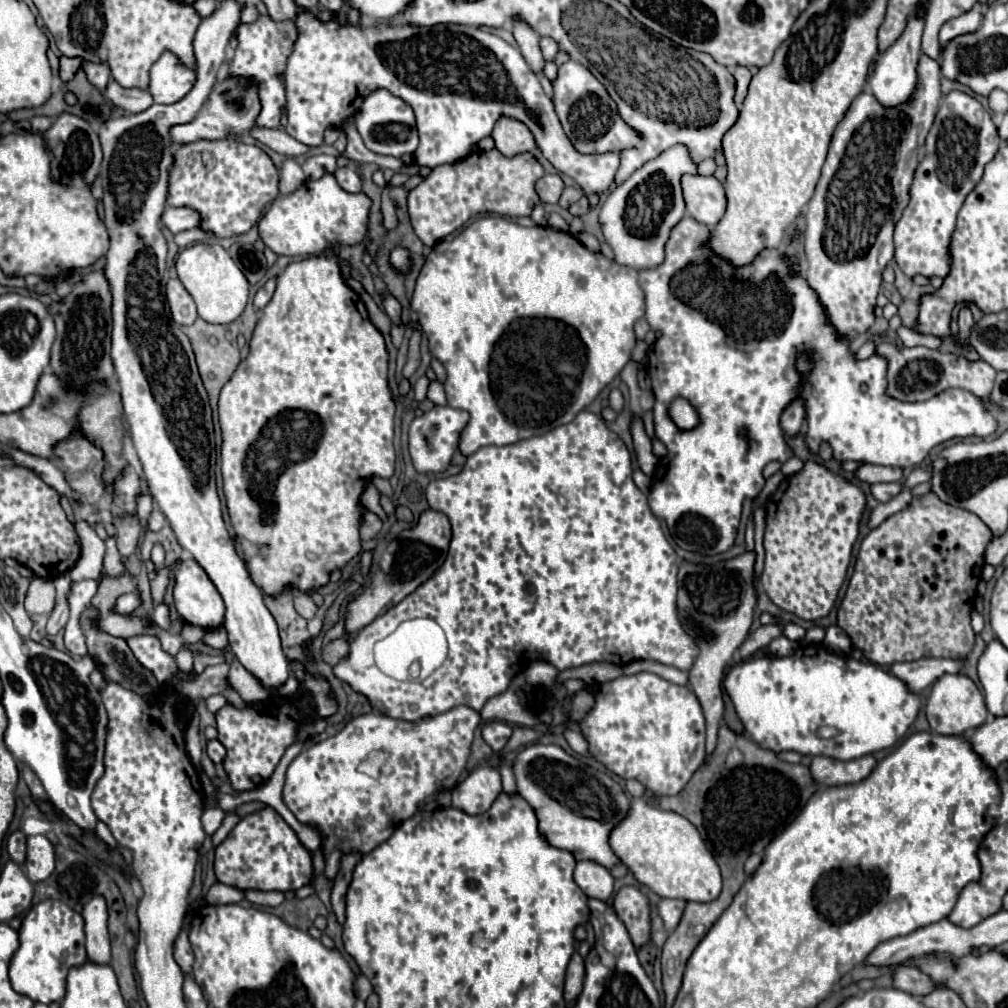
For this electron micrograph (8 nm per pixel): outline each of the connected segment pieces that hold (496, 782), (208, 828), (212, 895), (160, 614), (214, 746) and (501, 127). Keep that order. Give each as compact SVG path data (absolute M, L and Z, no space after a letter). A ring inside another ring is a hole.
M478 767L452 789L452 807L468 815L480 815L490 809L500 793L502 781L498 769Z
M206 807L204 809L204 815L202 815L202 825L204 825L204 831L208 835L214 835L216 829L222 825L222 819L224 819L224 811L218 809L218 807Z
M216 881L204 895L204 901L208 905L230 905L230 903L240 903L242 899L244 899L244 893L240 889L222 885L220 881Z
M160 603L156 609L154 609L154 621L162 627L162 629L168 629L170 627L170 617L168 617L168 607L164 603Z
M218 739L208 741L206 751L208 751L208 757L210 757L214 763L222 763L224 757L226 757L226 749L224 749L224 745L222 745Z
M500 117L496 121L492 137L496 141L496 149L506 157L514 157L518 153L536 149L536 141L530 129L526 129L522 121L514 121L510 117Z

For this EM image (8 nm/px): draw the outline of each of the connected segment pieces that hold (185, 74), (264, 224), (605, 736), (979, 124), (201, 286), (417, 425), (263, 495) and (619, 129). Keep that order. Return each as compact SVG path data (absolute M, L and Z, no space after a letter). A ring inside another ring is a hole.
M164 51L162 57L150 69L148 91L154 97L154 103L176 103L180 101L194 85L194 69L182 65L178 57L170 51Z
M334 175L306 181L294 193L278 197L258 223L260 239L278 255L320 255L338 245L360 245L368 233L372 201L366 193L346 193Z
M654 673L622 675L614 681L594 685L594 705L578 721L578 727L588 741L590 755L606 769L622 779L638 779L646 789L656 795L676 795L690 781L694 771L704 763L704 715L696 695L684 687L670 683Z
M950 91L944 95L940 107L944 109L936 113L912 181L910 203L894 231L896 263L908 277L946 277L950 273L950 239L956 229L956 215L968 193L982 179L984 165L994 159L1000 147L990 113L974 97L962 91Z
M194 243L180 251L176 259L176 273L186 291L192 295L198 307L198 315L208 323L232 323L244 311L248 303L248 281L228 251L218 243Z
M434 407L428 413L416 417L410 425L410 455L414 461L414 467L418 473L424 475L436 475L436 473L444 473L450 467L452 455L458 451L458 443L460 443L460 433L466 427L470 415L462 409L454 409L454 407Z
M326 251L322 257L310 257L304 261L290 263L284 273L278 277L278 287L272 301L264 307L262 317L254 329L250 341L250 355L238 365L232 379L224 385L219 395L218 415L220 421L221 472L224 477L224 497L234 527L234 547L242 559L248 561L248 571L252 581L264 595L276 597L284 589L296 591L314 591L330 583L330 573L334 569L344 569L356 555L362 551L360 527L364 521L364 509L360 505L360 495L372 477L390 479L394 473L394 413L396 401L388 385L388 351L382 333L372 325L368 311L362 299L344 283L338 259L332 251Z
M568 61L558 69L558 79L554 81L554 107L564 133L578 153L620 153L622 149L640 143L640 135L622 121L616 103L610 99L604 85L576 61Z

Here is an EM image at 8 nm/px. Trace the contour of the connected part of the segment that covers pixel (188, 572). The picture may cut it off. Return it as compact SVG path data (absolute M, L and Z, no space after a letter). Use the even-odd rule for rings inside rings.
M180 561L172 593L176 611L186 623L202 629L216 629L224 623L222 597L198 561Z

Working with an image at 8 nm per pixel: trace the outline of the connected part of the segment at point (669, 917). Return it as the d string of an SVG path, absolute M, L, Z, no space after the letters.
M660 899L658 915L662 917L668 933L672 933L676 929L676 925L684 913L684 905L686 905L686 901L682 901L682 899Z

